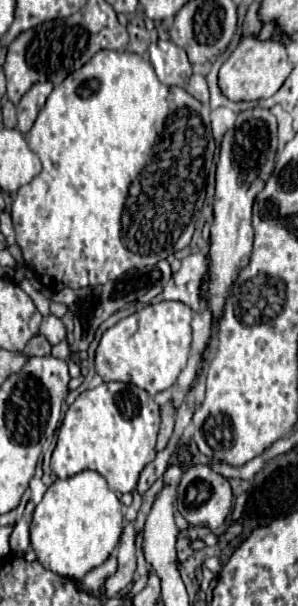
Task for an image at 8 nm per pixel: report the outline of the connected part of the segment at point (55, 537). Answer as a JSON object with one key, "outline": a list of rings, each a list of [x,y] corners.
{"outline":[[[80,471],[68,479],[56,479],[48,487],[42,501],[34,509],[30,525],[30,545],[36,551],[36,557],[44,569],[80,581],[88,571],[92,571],[94,567],[102,565],[108,559],[108,555],[120,541],[122,529],[124,529],[124,515],[122,515],[122,503],[118,501],[116,493],[108,489],[108,483],[104,483],[104,477],[96,475],[96,471]]]}

